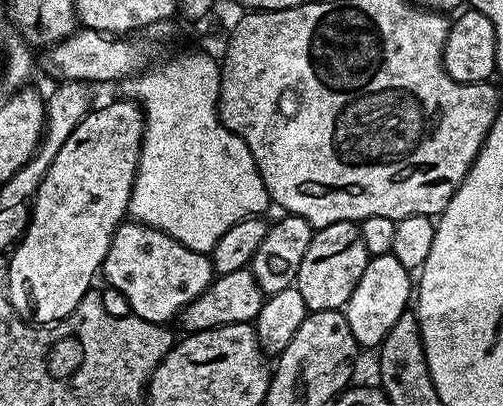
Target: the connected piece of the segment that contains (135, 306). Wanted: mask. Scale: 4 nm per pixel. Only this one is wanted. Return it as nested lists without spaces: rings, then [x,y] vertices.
[[[135,220],[120,223],[104,257],[102,278],[111,289],[126,296],[129,311],[144,322],[171,323],[171,318],[203,294],[214,281],[212,260],[208,254],[186,248],[161,230]]]

